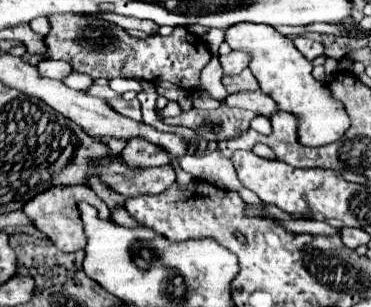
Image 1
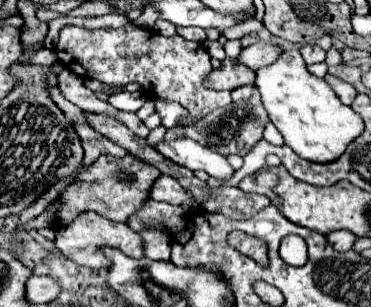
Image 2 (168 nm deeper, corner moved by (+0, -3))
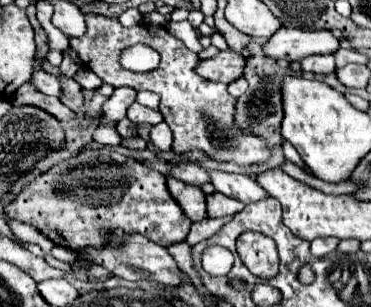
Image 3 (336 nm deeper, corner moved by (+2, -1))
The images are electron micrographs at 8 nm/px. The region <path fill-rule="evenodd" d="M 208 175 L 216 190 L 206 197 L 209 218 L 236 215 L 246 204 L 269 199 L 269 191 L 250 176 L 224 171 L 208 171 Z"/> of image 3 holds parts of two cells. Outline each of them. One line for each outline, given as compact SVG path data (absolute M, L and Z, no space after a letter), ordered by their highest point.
M208 171L208 175L216 192L240 200L244 205L269 199L269 191L262 188L258 181L250 176L224 171Z
M220 192L207 195L206 204L208 216L213 219L236 215L244 209L244 203L240 200L224 196Z

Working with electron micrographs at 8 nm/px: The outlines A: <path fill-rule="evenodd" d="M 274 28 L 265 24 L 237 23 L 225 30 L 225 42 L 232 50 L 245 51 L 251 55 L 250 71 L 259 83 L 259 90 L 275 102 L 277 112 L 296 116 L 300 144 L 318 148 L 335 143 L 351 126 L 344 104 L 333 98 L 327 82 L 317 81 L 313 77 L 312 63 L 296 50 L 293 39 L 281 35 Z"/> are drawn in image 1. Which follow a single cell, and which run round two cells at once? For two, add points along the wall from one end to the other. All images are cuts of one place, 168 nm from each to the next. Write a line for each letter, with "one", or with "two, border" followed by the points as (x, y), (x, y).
A: one

